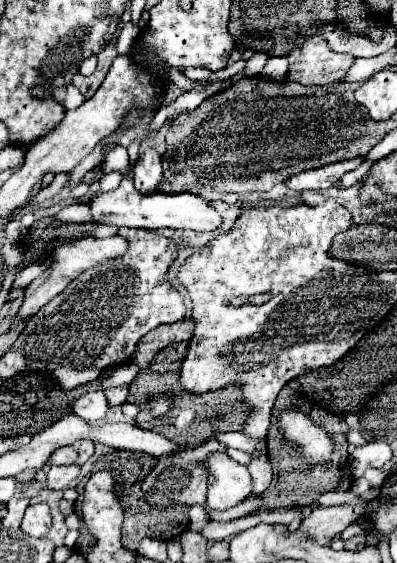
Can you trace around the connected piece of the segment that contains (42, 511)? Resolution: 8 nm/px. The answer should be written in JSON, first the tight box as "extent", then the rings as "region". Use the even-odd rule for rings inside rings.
{"extent":[21,503,51,537],"region":[[[47,503],[29,505],[21,523],[21,531],[31,537],[45,537],[51,527],[51,513]]]}

